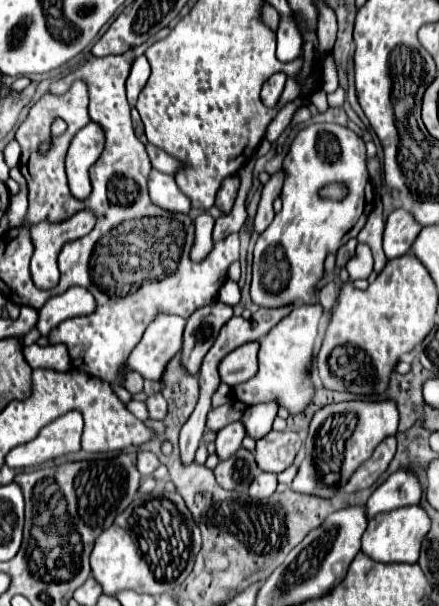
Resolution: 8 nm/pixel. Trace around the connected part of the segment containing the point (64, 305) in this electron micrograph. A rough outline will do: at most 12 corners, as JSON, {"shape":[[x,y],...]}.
{"shape":[[84,288],[52,296],[40,310],[36,330],[90,314],[96,300]]}

